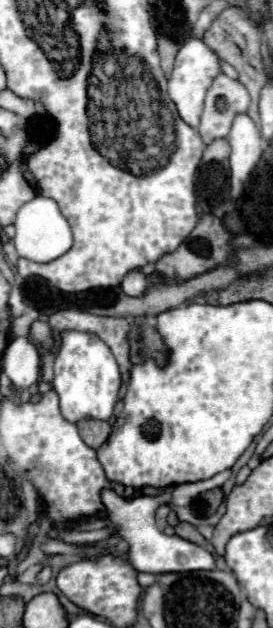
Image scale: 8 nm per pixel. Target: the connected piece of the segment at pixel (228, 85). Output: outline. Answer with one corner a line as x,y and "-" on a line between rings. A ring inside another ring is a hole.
220,74
206,94
204,110
200,116
198,132
204,144
210,144
218,138
226,138
232,126
232,118
240,110
246,112
248,104
250,96
246,88
238,80
230,80
226,74

